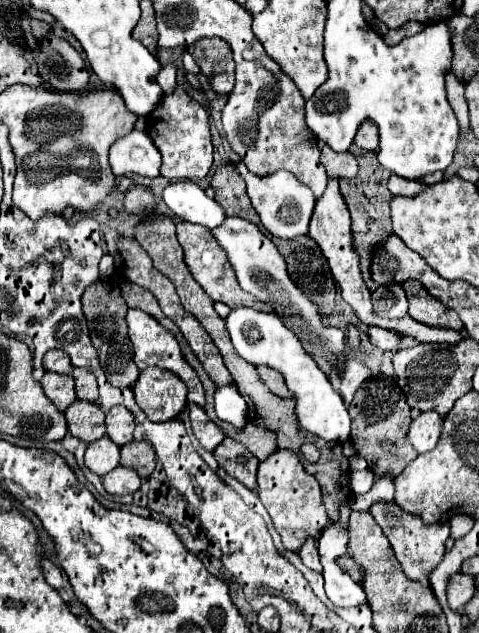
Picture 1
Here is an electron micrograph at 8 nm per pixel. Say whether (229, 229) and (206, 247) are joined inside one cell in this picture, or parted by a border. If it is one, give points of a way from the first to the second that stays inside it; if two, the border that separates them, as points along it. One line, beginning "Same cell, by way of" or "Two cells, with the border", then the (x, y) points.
Two cells, with the border (210, 230), (213, 239), (216, 239), (219, 247), (227, 254), (227, 259), (235, 272), (241, 289), (250, 293), (255, 299), (265, 303)

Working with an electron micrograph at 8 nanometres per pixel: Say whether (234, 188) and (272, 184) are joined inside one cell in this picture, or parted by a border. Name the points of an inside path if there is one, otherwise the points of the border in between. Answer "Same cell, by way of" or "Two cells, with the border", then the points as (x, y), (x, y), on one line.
Two cells, with the border (234, 164), (235, 169), (246, 183), (247, 195), (249, 195), (259, 219)

